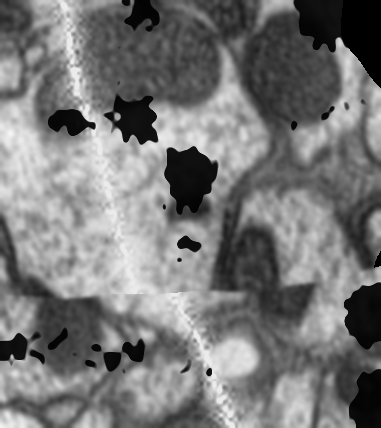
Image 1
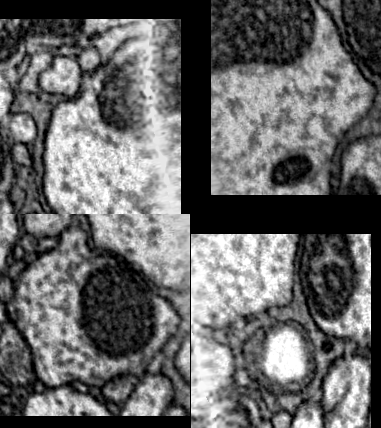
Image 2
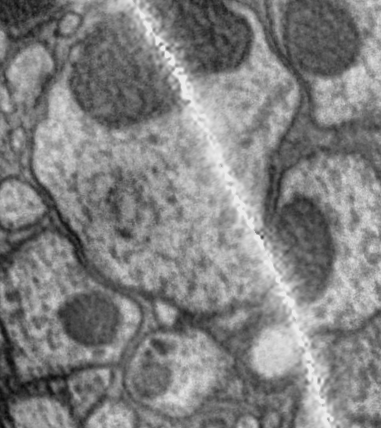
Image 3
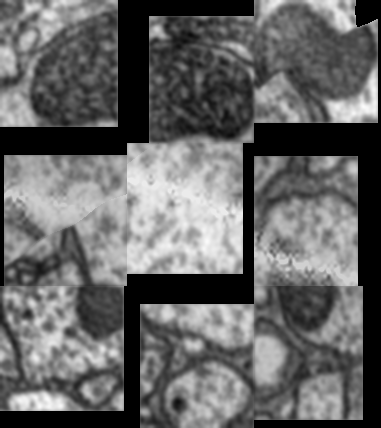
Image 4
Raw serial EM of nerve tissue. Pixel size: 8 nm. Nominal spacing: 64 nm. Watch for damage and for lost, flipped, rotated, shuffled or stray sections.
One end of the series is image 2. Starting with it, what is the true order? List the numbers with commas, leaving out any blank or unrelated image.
2, 1, 4, 3

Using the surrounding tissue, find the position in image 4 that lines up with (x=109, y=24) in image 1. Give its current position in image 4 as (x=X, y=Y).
(x=111, y=25)

